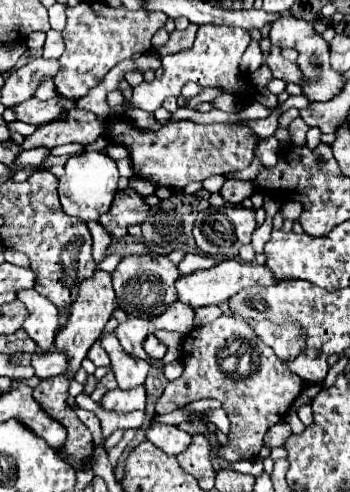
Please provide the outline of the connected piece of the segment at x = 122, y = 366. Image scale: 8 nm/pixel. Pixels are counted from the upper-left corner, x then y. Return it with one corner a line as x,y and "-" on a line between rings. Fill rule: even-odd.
114,332
102,334
100,342
102,342
102,348
108,352
108,356
112,360
112,370
114,370
114,376
118,380
118,388
126,390
126,388
144,384
150,366
146,366
138,358
130,358
130,354
126,354
122,350
122,346
120,346
118,338
114,336

